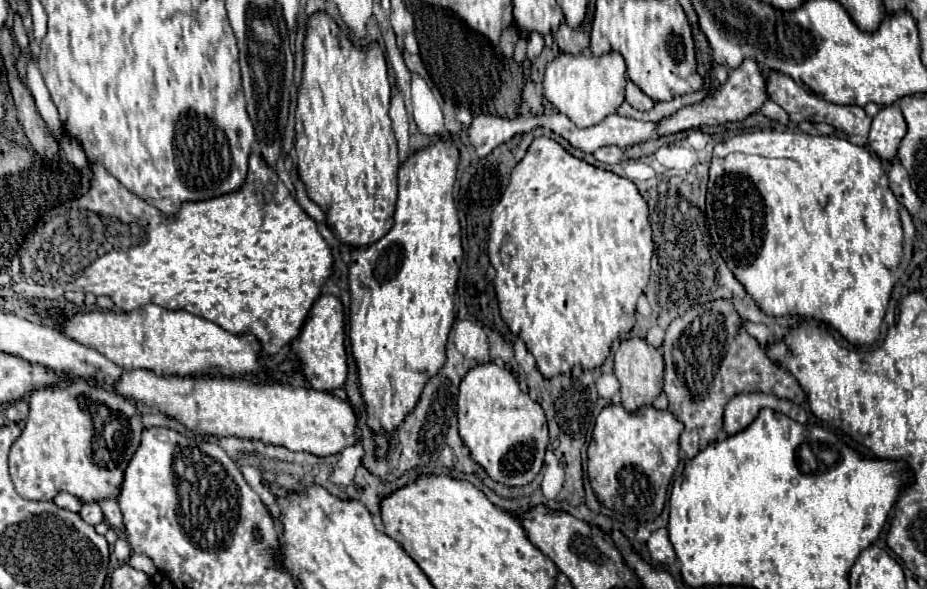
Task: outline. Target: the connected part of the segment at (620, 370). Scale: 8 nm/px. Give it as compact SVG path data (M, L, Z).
M628 338L620 342L620 348L614 354L614 374L620 382L622 404L626 410L636 410L640 406L648 406L654 398L662 392L662 378L664 378L664 360L658 348L648 344L644 338Z

